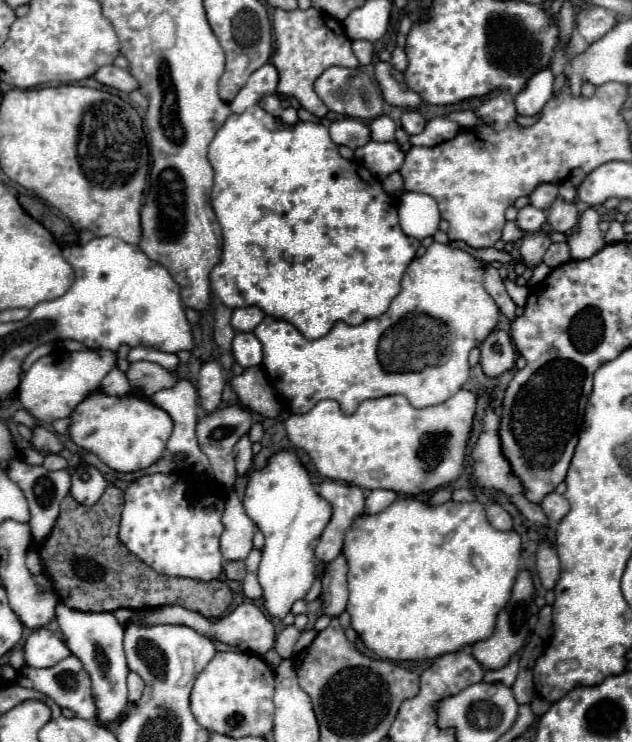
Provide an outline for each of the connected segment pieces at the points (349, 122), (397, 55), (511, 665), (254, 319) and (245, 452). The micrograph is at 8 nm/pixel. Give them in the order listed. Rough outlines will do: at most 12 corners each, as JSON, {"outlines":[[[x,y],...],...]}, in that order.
{"outlines":[[[354,118],[332,122],[332,142],[352,150],[370,142],[368,124]],[[397,46],[390,63],[400,72],[408,66],[403,48]],[[518,656],[504,668],[484,672],[484,682],[512,686],[518,674]],[[256,306],[238,308],[232,314],[232,328],[252,332],[264,318]],[[248,436],[234,446],[238,474],[252,466],[252,442]]]}

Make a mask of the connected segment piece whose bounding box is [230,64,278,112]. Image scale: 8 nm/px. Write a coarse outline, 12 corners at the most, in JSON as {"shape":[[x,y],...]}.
{"shape":[[272,64],[258,68],[230,102],[244,112],[264,94],[274,94],[278,74]]}

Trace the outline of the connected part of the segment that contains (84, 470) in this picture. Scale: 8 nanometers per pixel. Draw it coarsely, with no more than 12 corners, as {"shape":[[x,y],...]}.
{"shape":[[88,464],[72,474],[70,494],[80,504],[96,504],[104,476]]}

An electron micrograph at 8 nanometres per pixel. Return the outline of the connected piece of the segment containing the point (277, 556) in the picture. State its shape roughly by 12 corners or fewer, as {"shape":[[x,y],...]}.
{"shape":[[294,450],[248,474],[258,582],[284,618],[316,580],[332,518]]}

